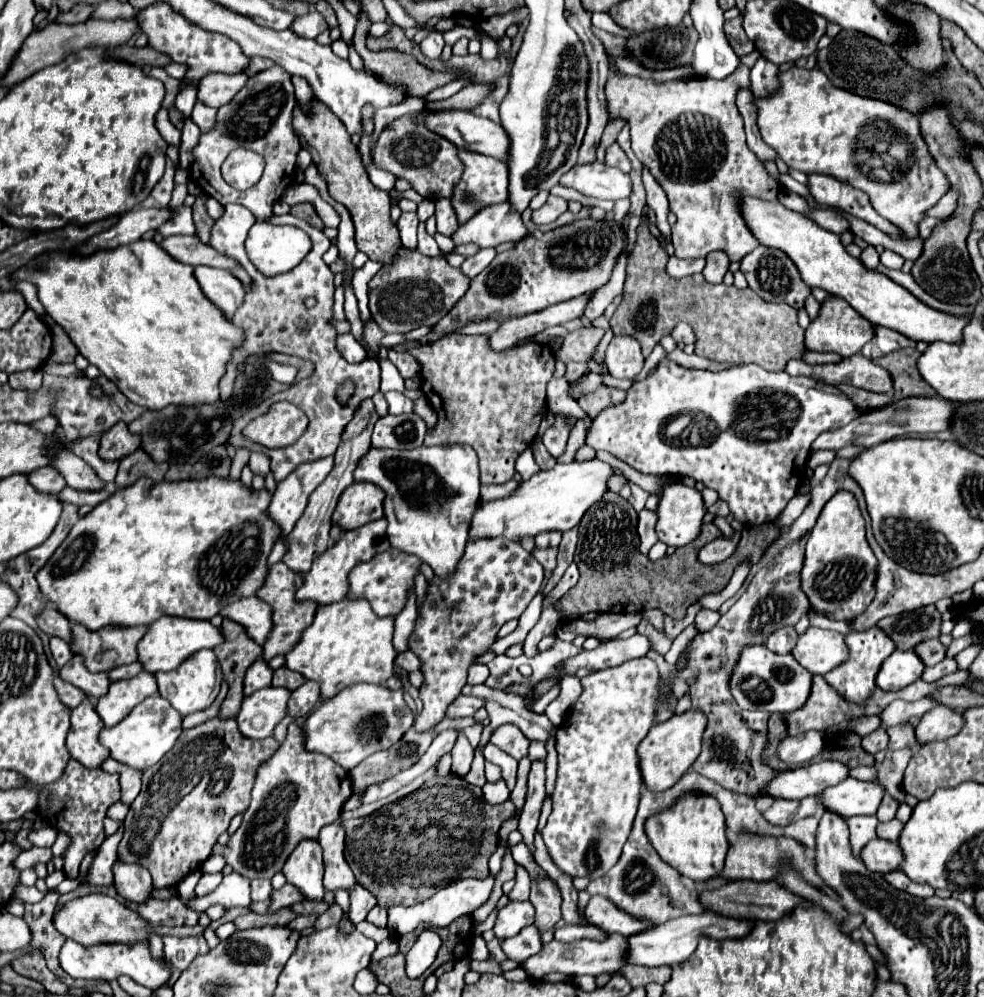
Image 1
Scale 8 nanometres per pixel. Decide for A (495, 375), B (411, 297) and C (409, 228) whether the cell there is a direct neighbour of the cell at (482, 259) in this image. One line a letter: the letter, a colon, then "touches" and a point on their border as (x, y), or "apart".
A: apart
B: touches (464, 274)
C: apart

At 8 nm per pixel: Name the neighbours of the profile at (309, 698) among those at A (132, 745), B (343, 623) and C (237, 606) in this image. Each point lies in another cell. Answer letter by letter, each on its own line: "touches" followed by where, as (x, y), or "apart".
A: apart
B: touches (317, 685)
C: apart

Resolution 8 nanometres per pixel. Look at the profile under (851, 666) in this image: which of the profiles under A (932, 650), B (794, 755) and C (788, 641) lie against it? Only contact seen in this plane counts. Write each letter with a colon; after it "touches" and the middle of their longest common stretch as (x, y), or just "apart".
A: apart
B: apart
C: apart

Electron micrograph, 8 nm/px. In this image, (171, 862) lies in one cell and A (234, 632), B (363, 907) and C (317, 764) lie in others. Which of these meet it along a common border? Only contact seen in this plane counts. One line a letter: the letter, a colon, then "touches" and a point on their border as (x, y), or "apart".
A: touches (225, 718)
B: apart
C: touches (256, 775)

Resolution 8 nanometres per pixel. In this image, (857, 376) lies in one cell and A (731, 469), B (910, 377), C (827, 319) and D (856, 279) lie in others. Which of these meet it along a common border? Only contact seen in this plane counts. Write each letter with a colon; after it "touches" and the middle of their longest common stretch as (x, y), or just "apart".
A: touches (810, 377)
B: touches (888, 372)
C: touches (851, 356)
D: apart

